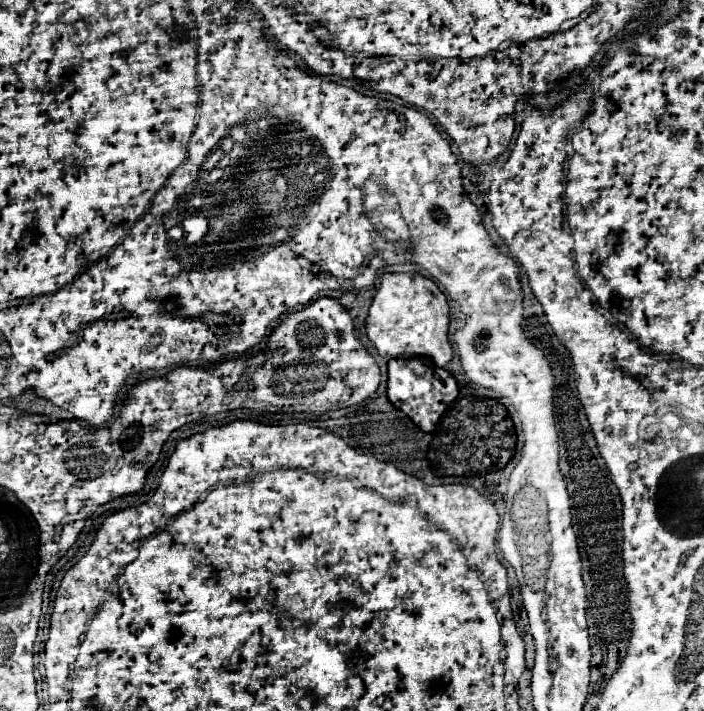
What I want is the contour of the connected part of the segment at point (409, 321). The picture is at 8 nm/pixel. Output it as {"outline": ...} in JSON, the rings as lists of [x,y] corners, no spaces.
{"outline":[[[385,273],[367,315],[367,335],[385,359],[431,357],[439,367],[453,359],[449,343],[449,303],[439,287],[421,275]]]}

